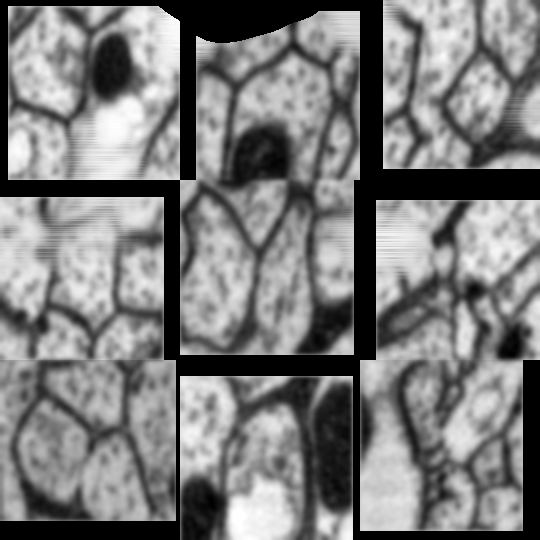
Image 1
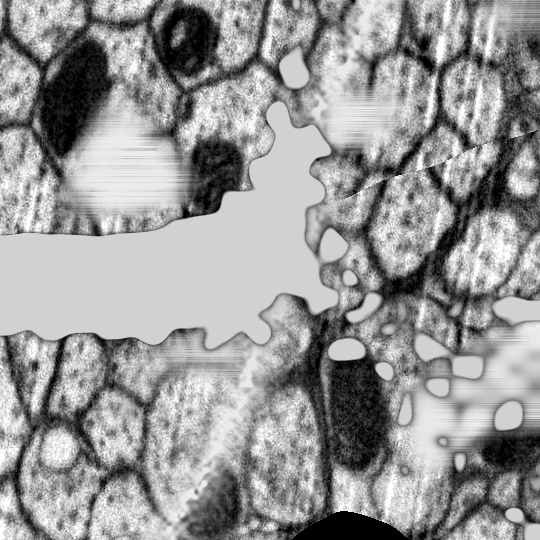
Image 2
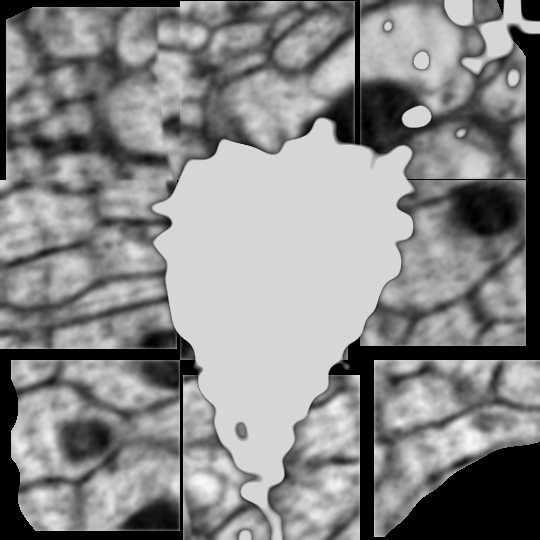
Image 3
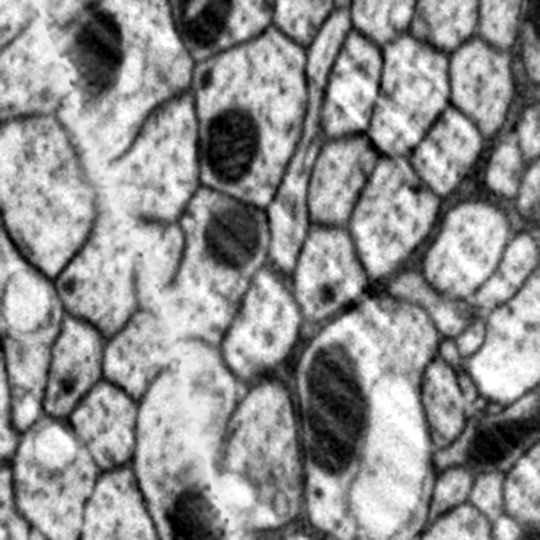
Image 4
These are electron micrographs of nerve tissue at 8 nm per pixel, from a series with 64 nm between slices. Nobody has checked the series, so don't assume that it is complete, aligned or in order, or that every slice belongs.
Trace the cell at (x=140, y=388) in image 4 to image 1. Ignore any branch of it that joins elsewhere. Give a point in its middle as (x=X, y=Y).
(x=130, y=345)

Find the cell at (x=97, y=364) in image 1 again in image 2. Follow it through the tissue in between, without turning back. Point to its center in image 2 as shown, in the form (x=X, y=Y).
(x=113, y=425)

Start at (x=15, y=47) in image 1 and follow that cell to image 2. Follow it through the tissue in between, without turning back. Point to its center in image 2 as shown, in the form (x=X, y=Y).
(x=2, y=89)

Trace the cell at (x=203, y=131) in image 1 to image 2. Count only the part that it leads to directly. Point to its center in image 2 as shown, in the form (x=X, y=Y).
(x=135, y=215)

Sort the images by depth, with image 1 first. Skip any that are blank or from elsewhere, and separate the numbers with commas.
1, 3, 4, 2

